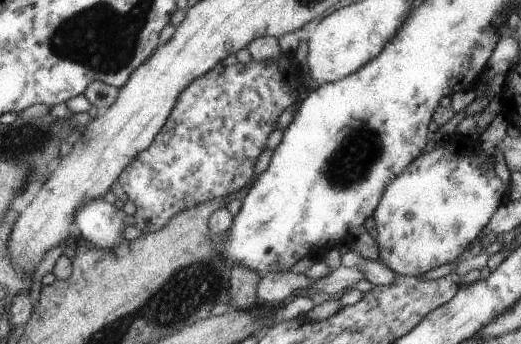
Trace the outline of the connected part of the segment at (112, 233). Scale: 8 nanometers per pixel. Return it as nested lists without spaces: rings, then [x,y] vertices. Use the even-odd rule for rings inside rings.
[[[102,197],[82,206],[74,224],[88,242],[102,250],[113,250],[125,240],[122,238],[126,229],[124,215],[119,203],[110,204]]]

